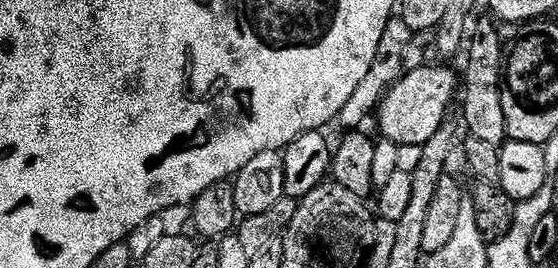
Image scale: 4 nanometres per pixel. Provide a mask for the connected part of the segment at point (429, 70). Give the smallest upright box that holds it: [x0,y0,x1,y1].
[376,64,459,146]

